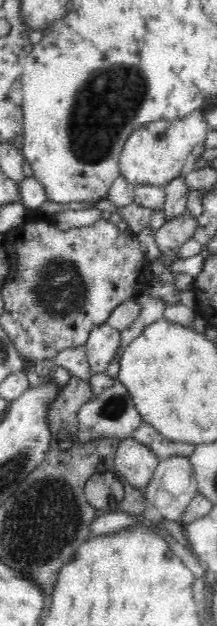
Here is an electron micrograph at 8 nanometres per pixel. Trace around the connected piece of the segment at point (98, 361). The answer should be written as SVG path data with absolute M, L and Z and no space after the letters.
M104 322L90 332L84 348L92 374L102 374L120 353L120 331Z

